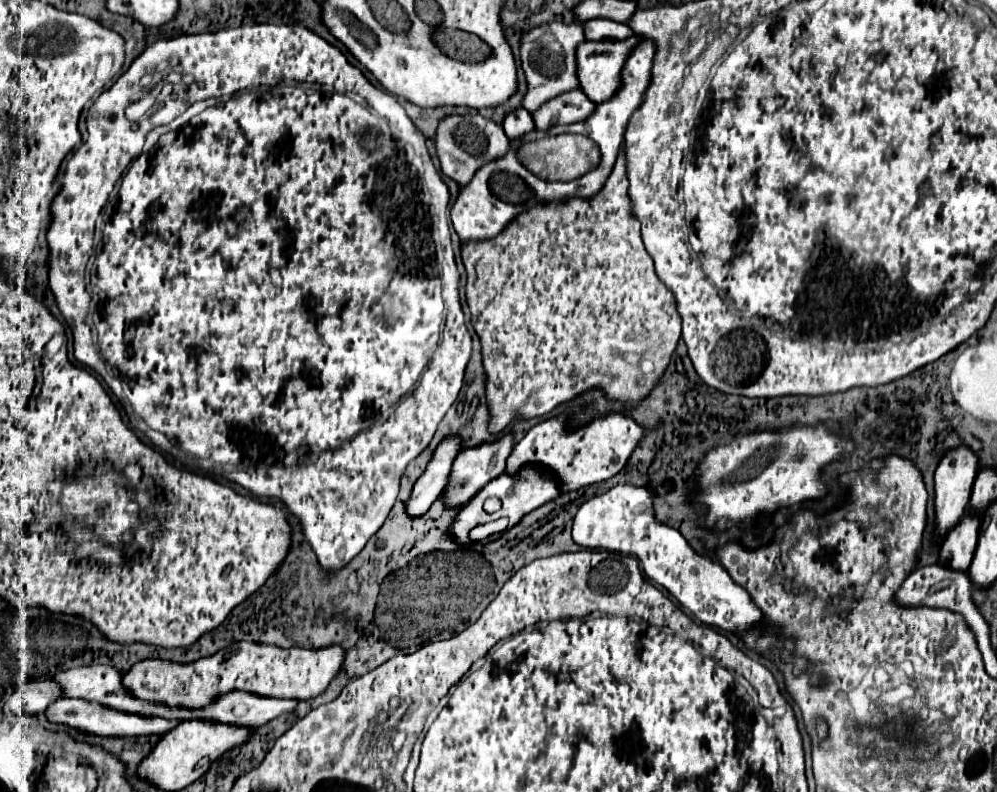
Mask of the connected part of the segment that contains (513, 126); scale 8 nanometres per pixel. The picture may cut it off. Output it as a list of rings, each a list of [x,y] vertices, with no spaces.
[[[517,107],[515,111],[507,113],[503,119],[503,131],[507,133],[509,139],[519,139],[521,135],[529,133],[531,129],[535,129],[535,125],[531,121],[531,113],[525,111],[523,107]]]

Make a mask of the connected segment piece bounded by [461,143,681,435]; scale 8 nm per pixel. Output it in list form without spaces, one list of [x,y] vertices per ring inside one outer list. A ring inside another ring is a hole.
[[[625,143],[623,149],[619,149],[619,157],[613,165],[611,175],[607,177],[603,189],[591,197],[591,199],[571,199],[571,201],[559,201],[559,205],[533,205],[519,217],[519,221],[511,221],[499,237],[491,237],[491,241],[467,241],[467,245],[461,245],[461,259],[467,273],[465,283],[465,297],[471,311],[471,325],[475,333],[481,339],[481,355],[483,355],[483,371],[485,371],[485,397],[489,407],[489,433],[499,435],[503,433],[513,421],[525,421],[533,417],[543,417],[555,407],[573,401],[581,393],[589,389],[601,389],[611,401],[621,401],[625,409],[635,407],[651,389],[661,381],[673,351],[677,349],[679,337],[681,337],[681,317],[675,309],[675,297],[673,293],[659,281],[653,269],[651,255],[647,253],[639,223],[635,221],[635,215],[631,213],[631,201],[627,201],[627,157],[625,157]]]

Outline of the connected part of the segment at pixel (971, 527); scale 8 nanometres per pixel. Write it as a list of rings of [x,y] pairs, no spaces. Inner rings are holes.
[[[967,513],[947,533],[941,545],[939,561],[943,561],[943,565],[951,565],[951,569],[969,569],[977,545],[977,529],[979,529],[979,517]]]

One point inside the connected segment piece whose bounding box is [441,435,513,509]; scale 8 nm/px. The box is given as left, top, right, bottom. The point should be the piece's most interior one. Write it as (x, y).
(472, 469)

